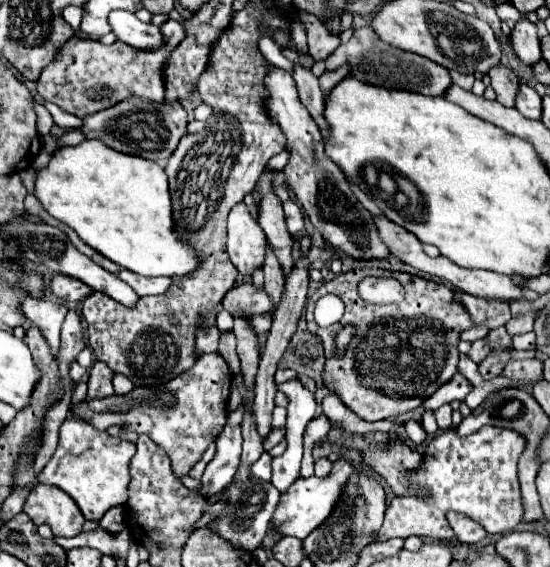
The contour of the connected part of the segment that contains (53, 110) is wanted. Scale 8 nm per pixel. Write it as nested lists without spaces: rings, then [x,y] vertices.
[[[44,102],[44,106],[46,106],[46,110],[52,114],[54,124],[58,124],[60,128],[78,128],[78,126],[82,124],[80,118],[76,118],[76,116],[72,116],[72,114],[64,112],[64,110],[60,110],[60,108],[58,108],[56,104],[52,104],[52,102]]]

